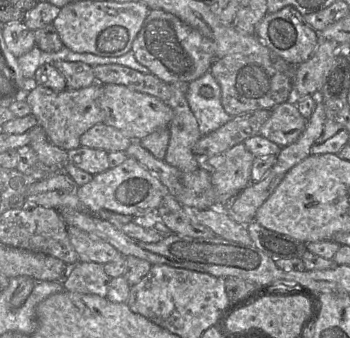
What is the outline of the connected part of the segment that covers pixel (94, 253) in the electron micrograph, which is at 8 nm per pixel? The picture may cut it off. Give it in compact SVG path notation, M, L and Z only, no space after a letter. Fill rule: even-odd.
M67 226L68 237L81 262L106 264L123 255L111 244L90 236L87 232Z

